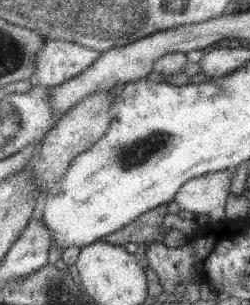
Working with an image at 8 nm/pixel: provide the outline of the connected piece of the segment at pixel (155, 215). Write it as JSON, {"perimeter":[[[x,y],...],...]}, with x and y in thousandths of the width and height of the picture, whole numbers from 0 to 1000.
{"perimeter":[[[648,669],[612,689],[592,689],[500,748],[416,774],[404,790],[492,807],[508,793],[560,803],[572,793],[660,787],[644,764],[656,754],[660,705],[672,698],[668,675],[672,669]]]}

